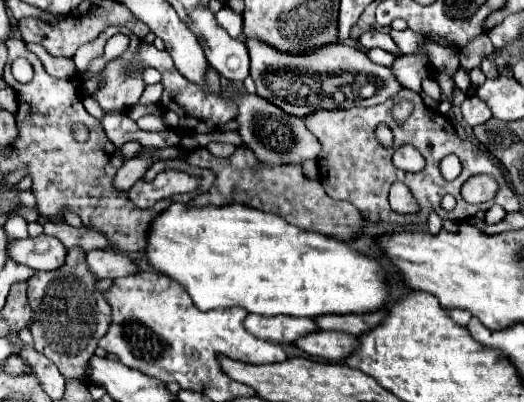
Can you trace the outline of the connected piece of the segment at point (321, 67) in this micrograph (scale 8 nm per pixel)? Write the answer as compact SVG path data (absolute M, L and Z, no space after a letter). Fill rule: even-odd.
M248 40L246 42L248 52L250 52L250 76L256 82L256 94L270 100L278 108L282 108L288 114L294 116L306 116L314 112L316 108L350 108L350 106L376 106L384 104L388 98L396 96L402 88L398 80L394 80L394 74L390 68L380 66L368 58L368 54L362 48L346 46L346 44L330 44L326 48L318 48L310 54L284 54L278 52L276 48L262 44L258 40ZM288 70L288 78L282 78L280 72ZM340 72L362 72L362 74L372 74L378 76L384 86L368 100L362 98L346 98L342 86L332 86L328 88L328 80L332 78L330 74L340 74Z

